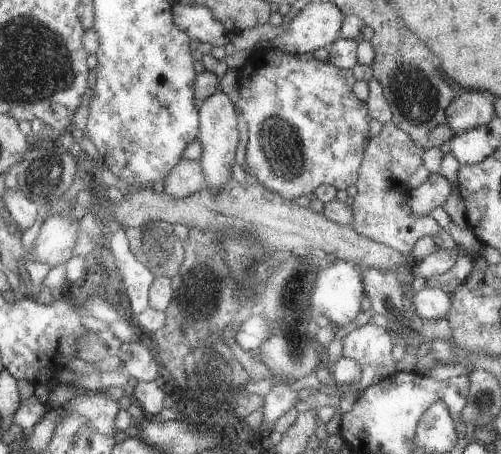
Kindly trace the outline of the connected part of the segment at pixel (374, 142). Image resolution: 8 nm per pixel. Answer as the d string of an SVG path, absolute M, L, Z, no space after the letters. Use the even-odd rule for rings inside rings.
M383 124L381 131L368 139L355 181L355 197L351 201L352 221L350 229L359 236L385 245L407 256L413 245L424 236L435 236L440 229L428 216L415 216L406 205L408 180L422 164L424 151L393 125Z

